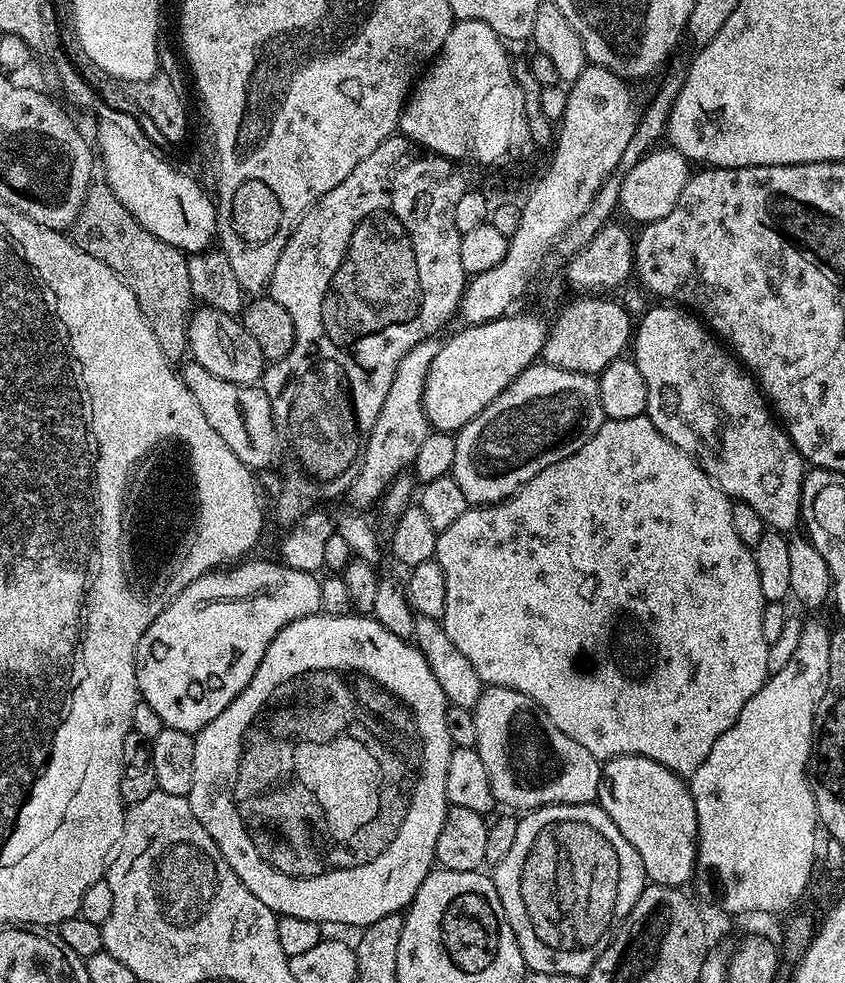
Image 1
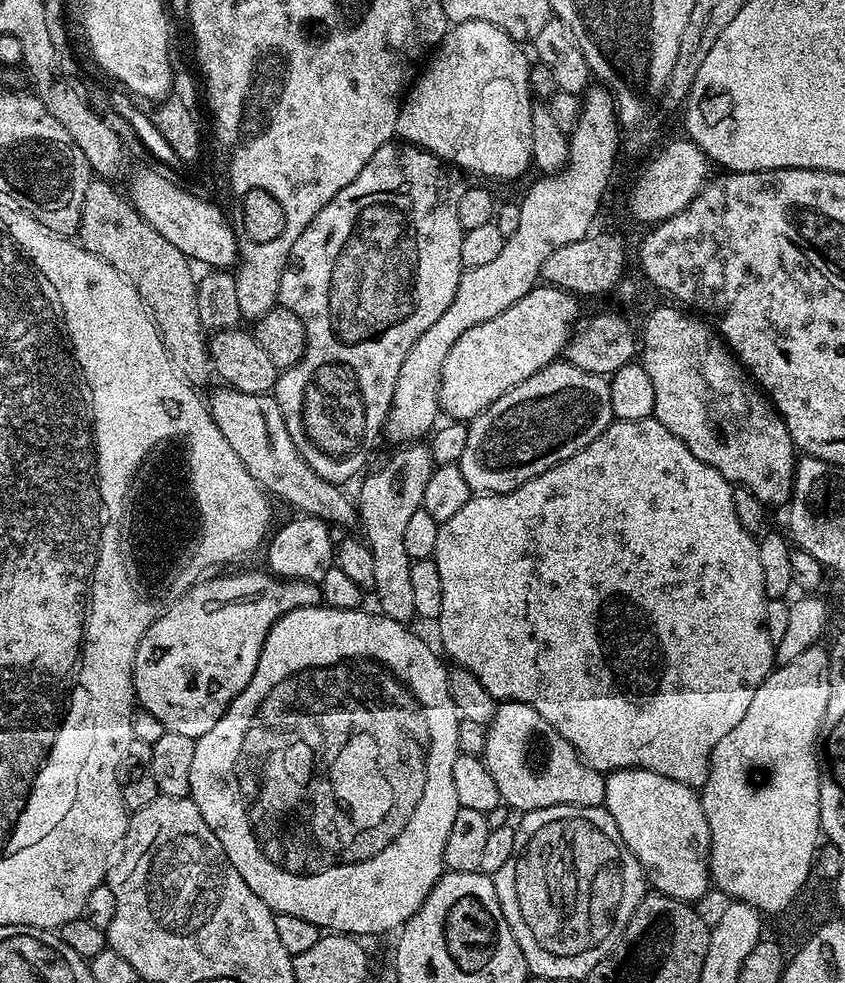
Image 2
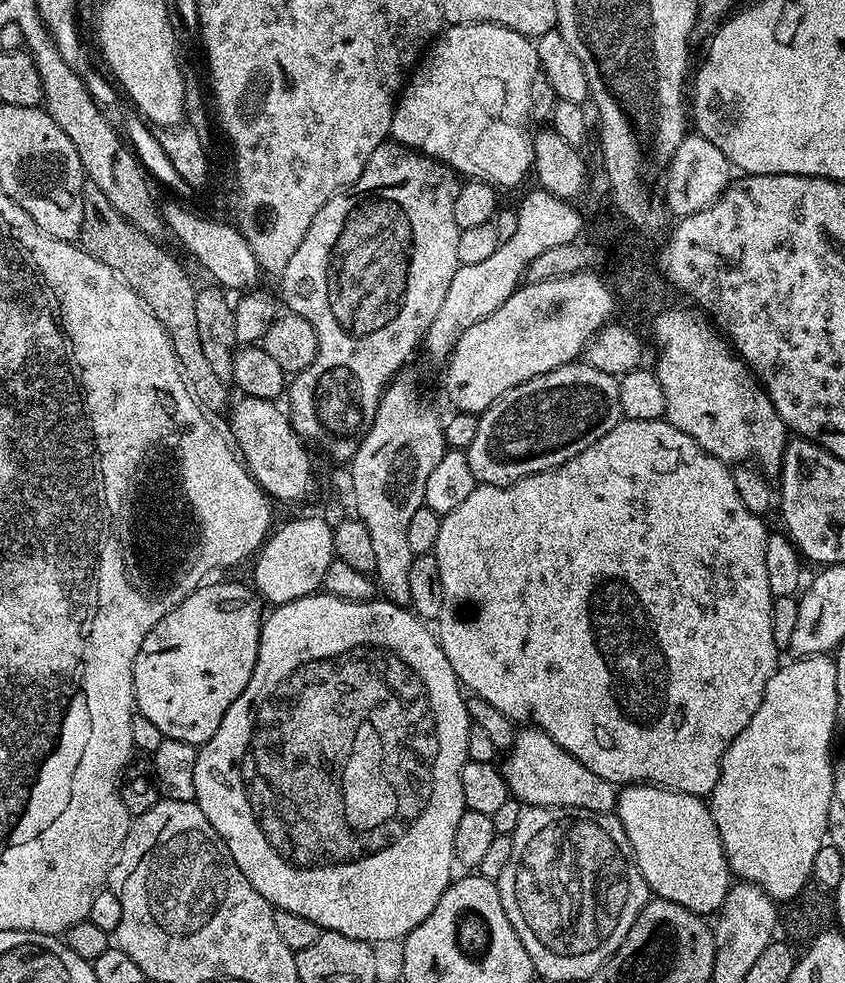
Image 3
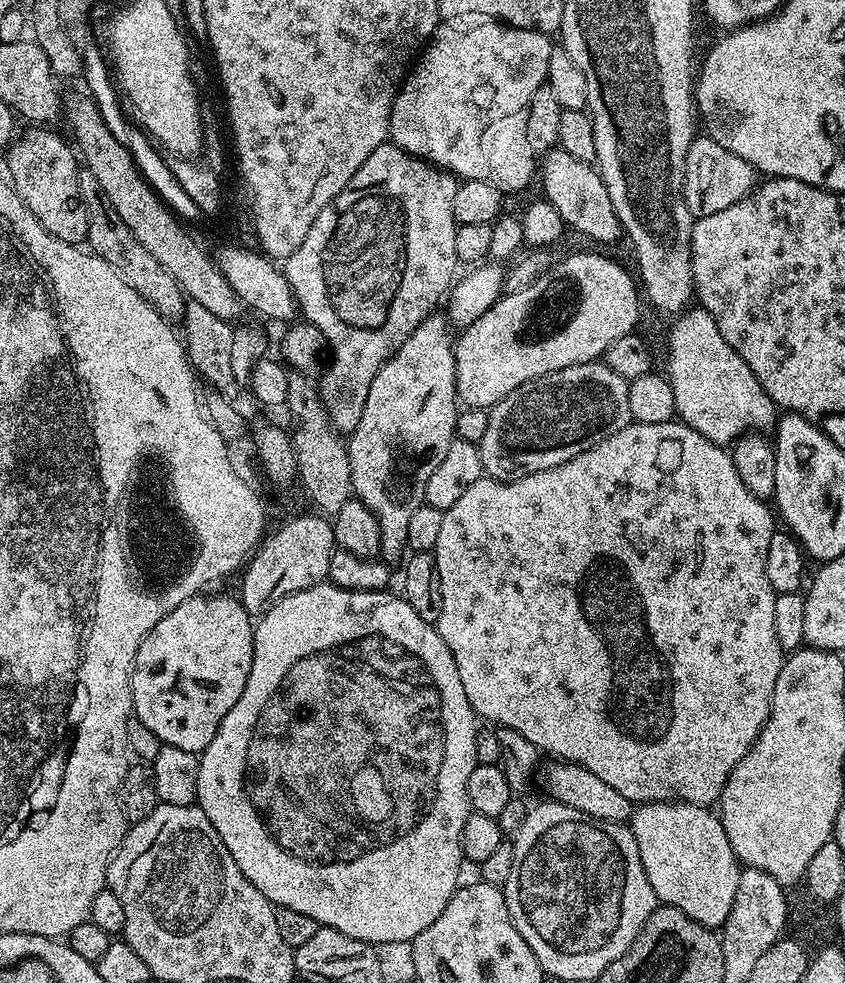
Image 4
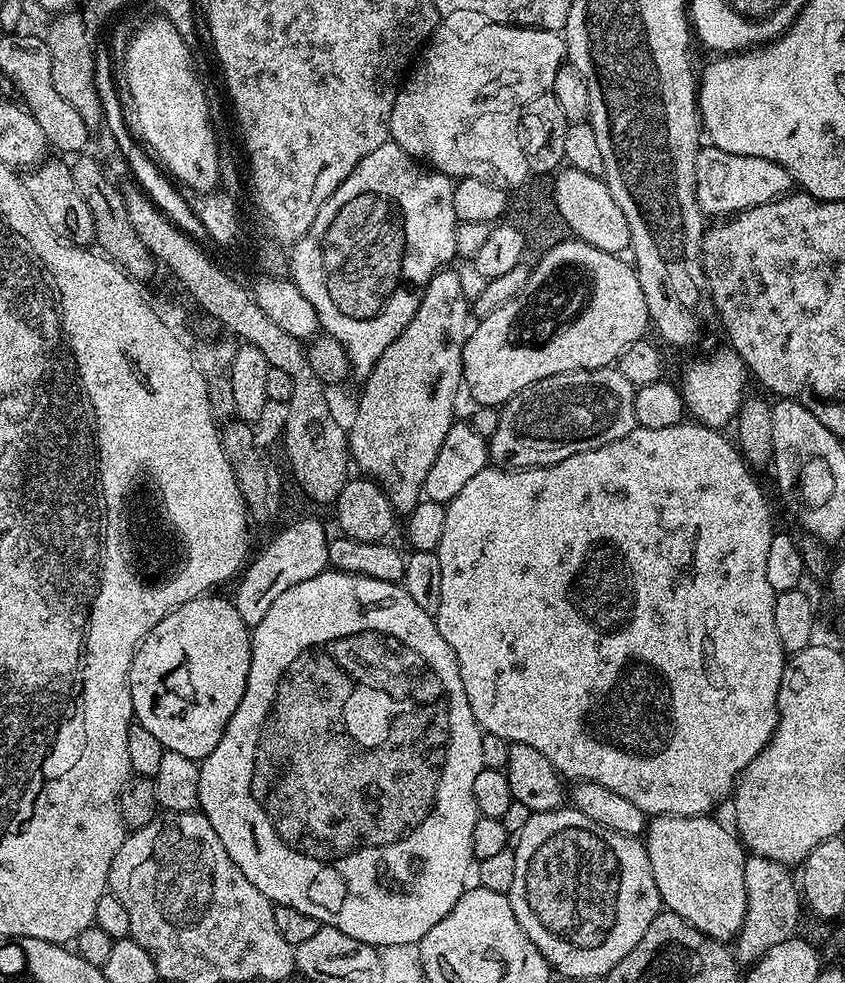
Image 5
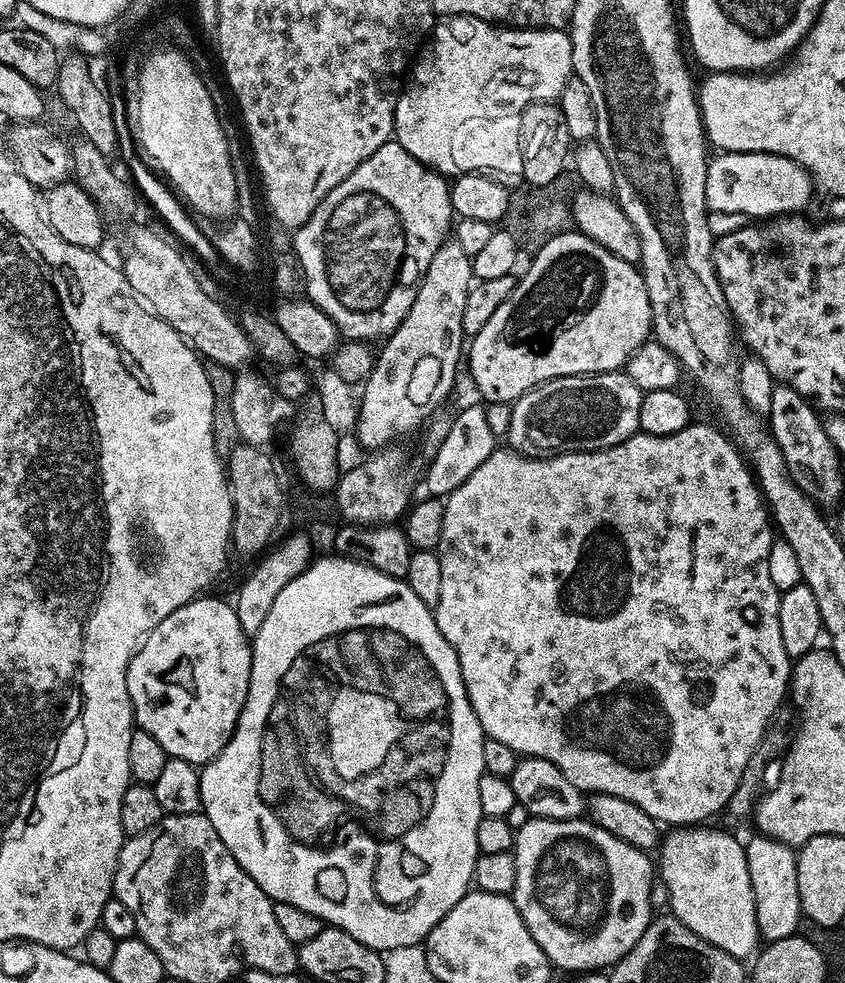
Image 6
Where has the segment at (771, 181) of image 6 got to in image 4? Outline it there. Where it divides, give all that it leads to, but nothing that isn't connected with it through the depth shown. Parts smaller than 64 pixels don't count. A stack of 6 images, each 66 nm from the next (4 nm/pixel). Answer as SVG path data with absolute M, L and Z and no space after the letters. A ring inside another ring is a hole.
M707 134L697 135L693 139L684 163L684 201L693 218L718 214L718 210L726 210L726 206L734 206L734 202L749 196L757 183L758 173L750 166L750 162L738 158L738 154L730 154L730 150L718 146L718 142L714 142Z

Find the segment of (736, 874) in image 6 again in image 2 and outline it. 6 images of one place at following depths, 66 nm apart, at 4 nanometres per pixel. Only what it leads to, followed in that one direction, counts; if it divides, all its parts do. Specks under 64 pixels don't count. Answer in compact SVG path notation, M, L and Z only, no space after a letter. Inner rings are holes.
M620 768L607 773L604 785L603 807L608 809L610 818L614 818L622 842L626 842L634 858L638 858L645 881L655 891L675 900L697 902L702 899L710 889L712 843L699 791L645 768Z

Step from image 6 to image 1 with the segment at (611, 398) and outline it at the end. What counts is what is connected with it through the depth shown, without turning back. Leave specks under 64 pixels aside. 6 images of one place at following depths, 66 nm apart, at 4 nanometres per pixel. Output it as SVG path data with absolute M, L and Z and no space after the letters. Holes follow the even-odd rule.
M543 362L531 364L482 414L478 414L467 426L455 433L454 466L451 475L454 482L466 494L469 505L483 506L498 504L507 500L525 484L534 478L546 466L554 466L554 462L562 462L562 458L570 458L574 450L582 450L594 434L603 426L606 417L602 410L600 397L600 381L596 376L587 376L581 372L562 370L558 366L550 366Z

